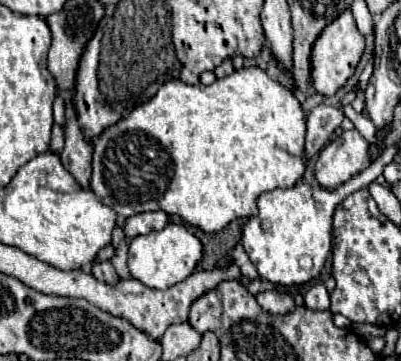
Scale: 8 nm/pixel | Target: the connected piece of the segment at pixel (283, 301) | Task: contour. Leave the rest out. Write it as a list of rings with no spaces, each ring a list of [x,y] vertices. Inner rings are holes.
[[[262,291],[256,295],[258,299],[258,305],[262,309],[266,309],[268,313],[290,313],[296,309],[294,305],[294,299],[288,295],[288,293],[282,293],[282,291]]]

